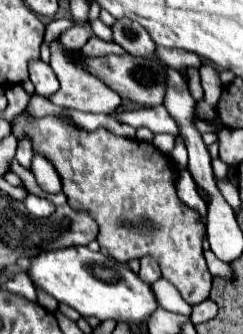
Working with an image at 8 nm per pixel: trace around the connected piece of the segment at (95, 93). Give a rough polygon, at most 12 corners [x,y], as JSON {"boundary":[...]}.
{"boundary":[[58,40],[50,66],[60,90],[48,98],[62,108],[116,114],[122,98],[72,62]]}

